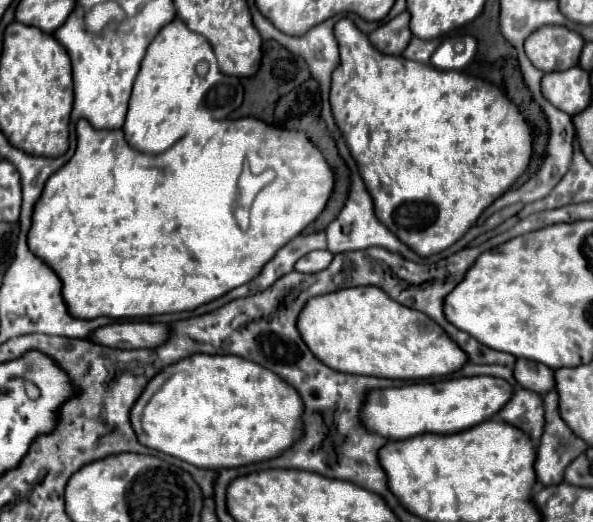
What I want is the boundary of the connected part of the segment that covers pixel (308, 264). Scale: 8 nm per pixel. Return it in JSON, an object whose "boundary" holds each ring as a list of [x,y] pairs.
{"boundary":[[[314,250],[310,254],[306,254],[304,258],[300,258],[296,262],[296,270],[298,272],[308,272],[308,274],[314,274],[314,272],[320,272],[324,268],[330,266],[334,254],[328,252],[328,250]]]}

